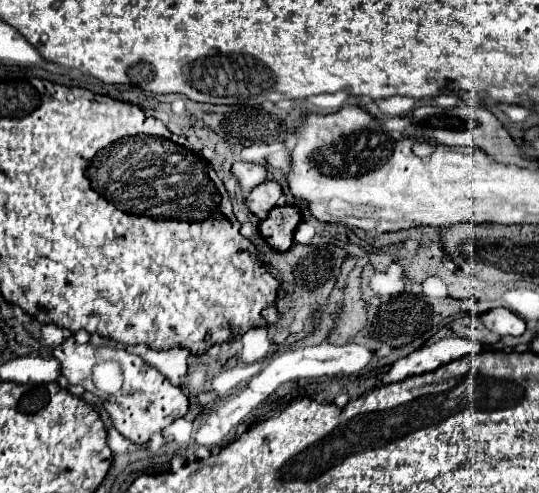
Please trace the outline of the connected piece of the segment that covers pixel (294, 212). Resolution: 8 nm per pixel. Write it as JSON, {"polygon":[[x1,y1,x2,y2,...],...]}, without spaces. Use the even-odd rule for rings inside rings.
{"polygon":[[292,205,274,207,264,221,258,225,260,237,274,249,274,251,286,251,292,245,294,229,300,223,300,211]]}

